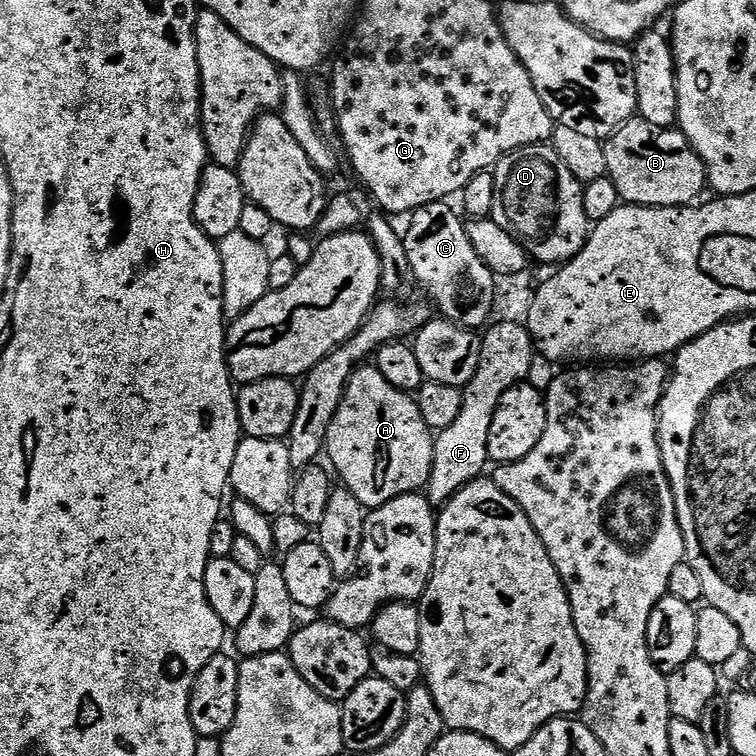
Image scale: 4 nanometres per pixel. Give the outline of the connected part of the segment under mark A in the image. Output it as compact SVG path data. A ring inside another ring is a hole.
M361 366L353 372L352 377L348 379L348 387L344 389L344 397L336 411L336 417L332 419L332 428L328 432L328 443L326 445L327 455L332 455L331 467L336 467L335 475L341 476L343 487L354 494L354 498L358 498L358 502L362 502L365 510L380 508L386 502L390 502L399 496L407 496L410 492L420 492L427 485L428 479L432 476L432 467L434 466L434 456L436 454L436 442L434 439L433 429L429 428L427 422L424 421L420 413L420 405L409 393L398 390L386 382L386 378L374 366Z

